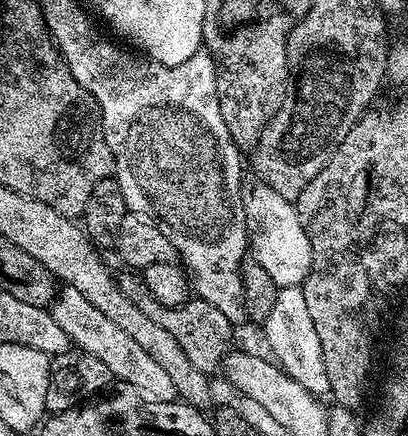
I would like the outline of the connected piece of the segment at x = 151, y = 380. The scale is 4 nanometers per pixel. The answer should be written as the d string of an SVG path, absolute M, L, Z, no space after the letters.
M66 285L57 290L52 302L53 317L64 329L64 334L70 338L71 342L83 353L100 359L104 367L108 367L111 378L117 379L121 384L131 385L137 393L148 403L168 403L178 397L176 387L172 387L172 379L164 372L164 367L159 367L156 359L128 335L121 327L116 327L104 311L92 307L76 287Z

